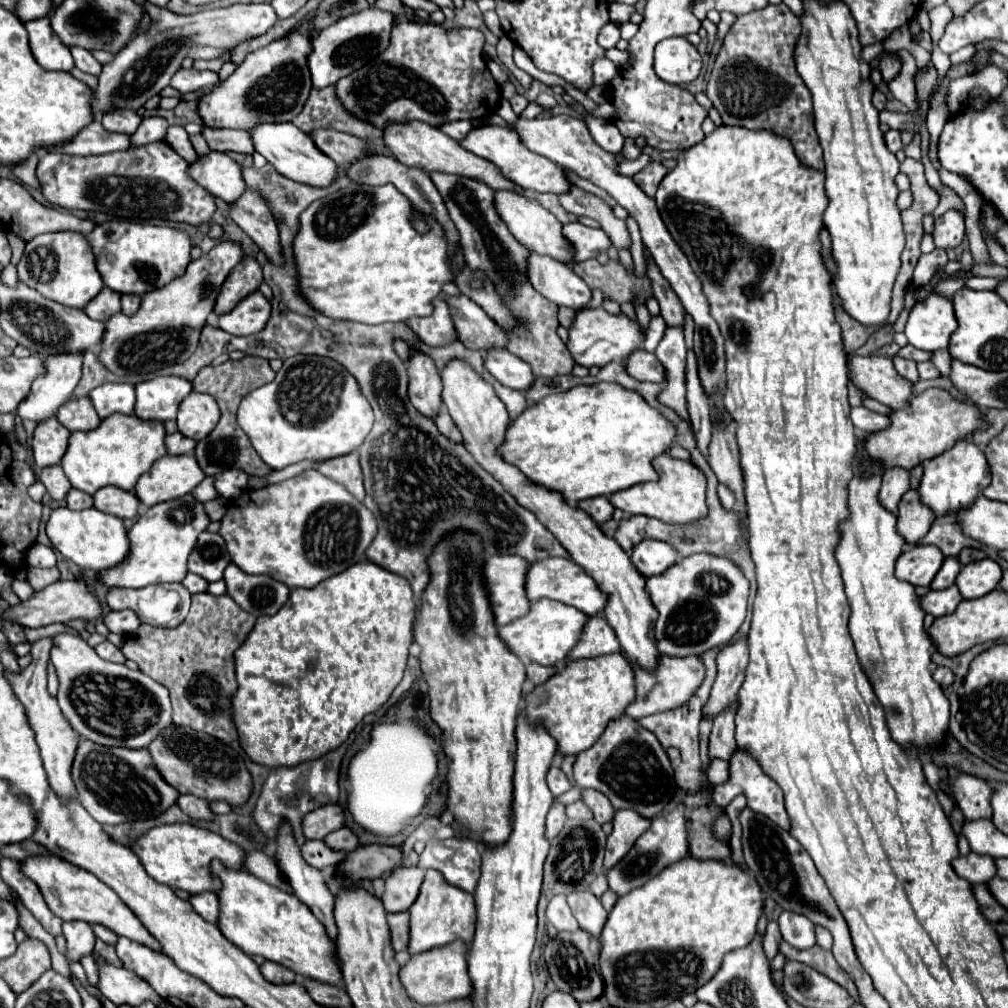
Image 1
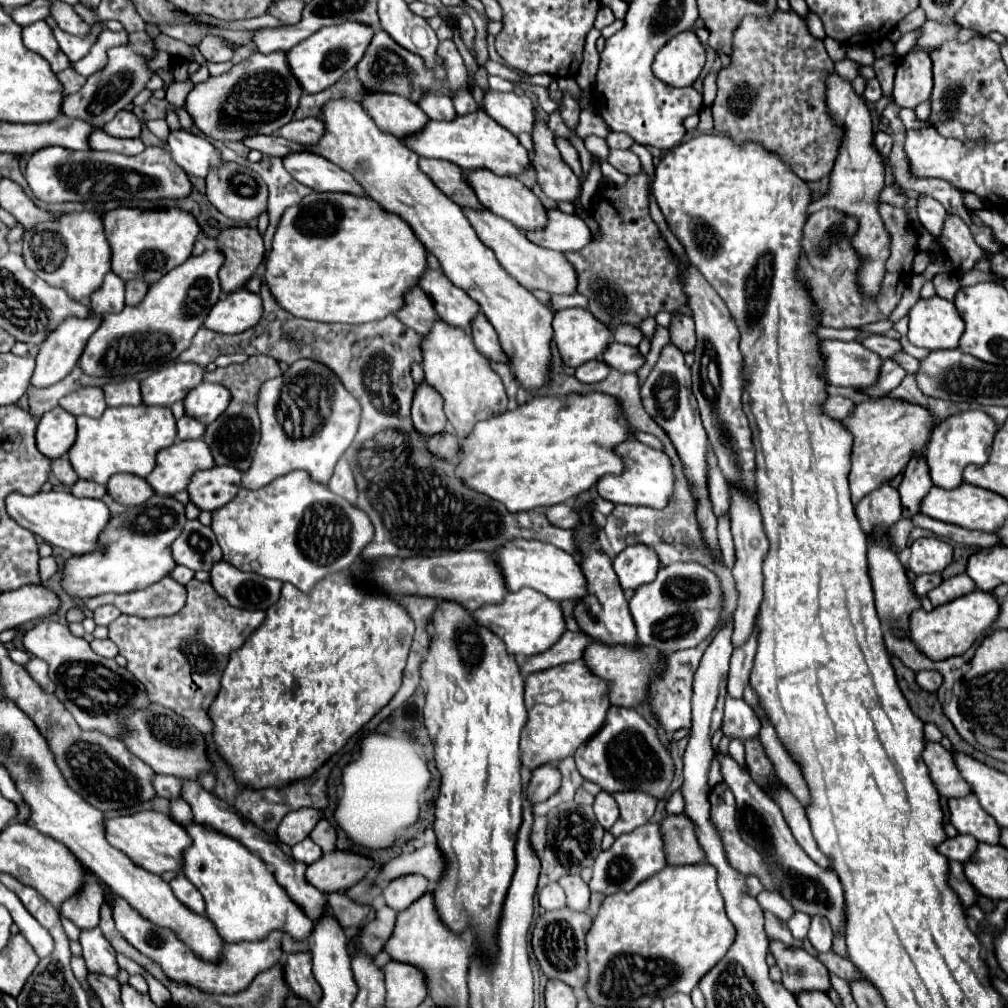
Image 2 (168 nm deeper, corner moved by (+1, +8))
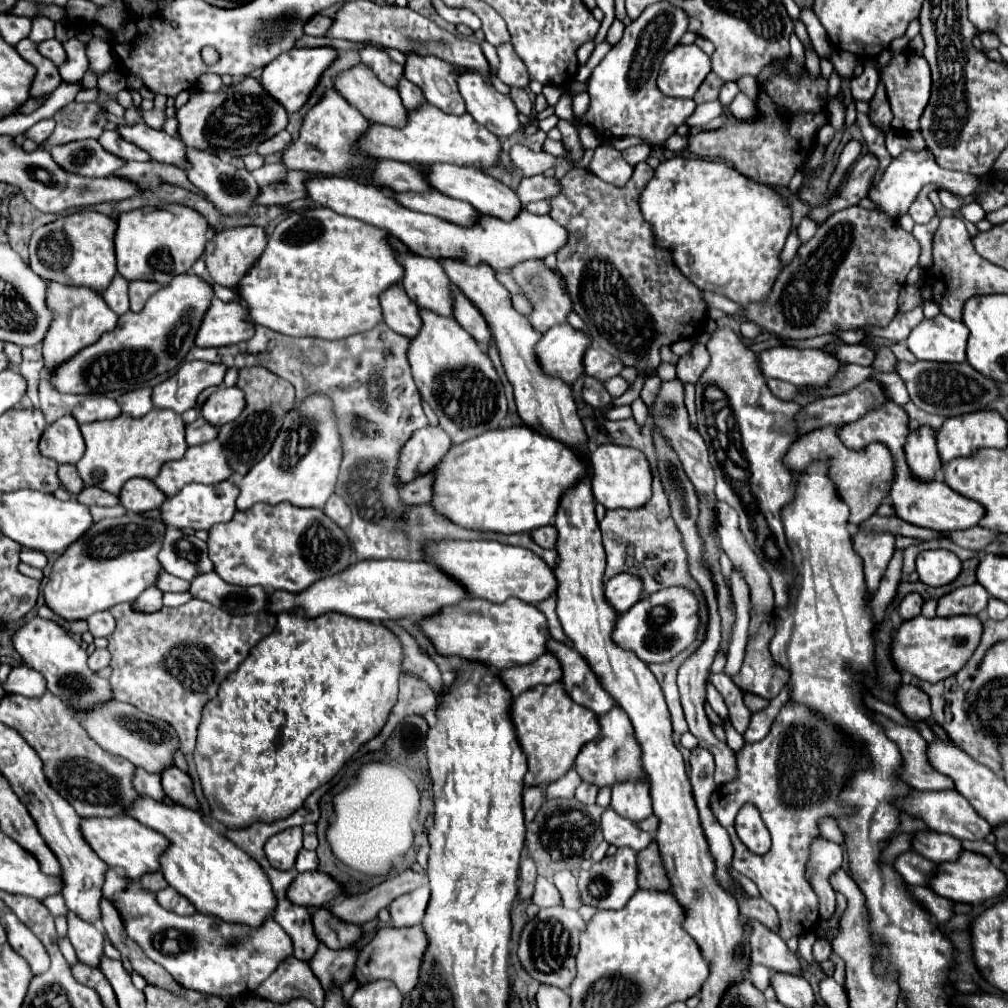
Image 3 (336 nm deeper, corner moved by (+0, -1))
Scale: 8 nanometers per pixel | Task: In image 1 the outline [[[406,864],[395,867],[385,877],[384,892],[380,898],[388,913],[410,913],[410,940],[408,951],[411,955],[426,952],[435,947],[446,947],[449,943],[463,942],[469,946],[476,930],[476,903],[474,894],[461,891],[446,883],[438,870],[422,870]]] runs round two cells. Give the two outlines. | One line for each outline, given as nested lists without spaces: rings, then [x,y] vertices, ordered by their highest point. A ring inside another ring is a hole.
[[[403,863],[385,877],[385,890],[380,900],[388,913],[408,911],[418,898],[424,871],[418,866],[405,867]]]
[[[424,870],[418,898],[415,899],[410,913],[410,940],[408,951],[411,955],[426,952],[435,947],[446,947],[449,943],[463,942],[469,946],[476,930],[476,903],[474,894],[461,891],[446,883],[438,870]]]

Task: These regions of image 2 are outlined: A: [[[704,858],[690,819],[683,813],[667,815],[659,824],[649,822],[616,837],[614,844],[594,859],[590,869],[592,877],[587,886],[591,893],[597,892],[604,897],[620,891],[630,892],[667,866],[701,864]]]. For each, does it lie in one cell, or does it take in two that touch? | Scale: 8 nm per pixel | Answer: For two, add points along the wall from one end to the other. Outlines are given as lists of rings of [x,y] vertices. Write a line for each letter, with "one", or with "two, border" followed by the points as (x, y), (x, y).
A: two, border (659, 824), (659, 831), (662, 834), (662, 848), (667, 865)

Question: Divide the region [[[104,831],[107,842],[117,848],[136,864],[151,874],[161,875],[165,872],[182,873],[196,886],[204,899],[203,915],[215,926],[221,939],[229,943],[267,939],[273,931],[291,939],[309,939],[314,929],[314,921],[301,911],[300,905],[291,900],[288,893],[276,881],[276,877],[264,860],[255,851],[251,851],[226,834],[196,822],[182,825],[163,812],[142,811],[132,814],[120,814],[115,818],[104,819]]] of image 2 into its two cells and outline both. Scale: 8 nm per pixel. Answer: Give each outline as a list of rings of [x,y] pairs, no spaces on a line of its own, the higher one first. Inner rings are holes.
[[[142,811],[132,814],[120,814],[115,818],[104,819],[104,831],[107,842],[117,848],[136,864],[151,874],[165,872],[181,873],[183,851],[192,844],[192,839],[184,825],[179,824],[170,815],[163,812]]]
[[[196,822],[184,825],[192,844],[183,851],[181,873],[196,886],[204,899],[203,915],[215,926],[221,939],[229,943],[267,939],[273,931],[291,939],[309,939],[314,921],[301,911],[300,905],[276,881],[264,860],[226,834]]]

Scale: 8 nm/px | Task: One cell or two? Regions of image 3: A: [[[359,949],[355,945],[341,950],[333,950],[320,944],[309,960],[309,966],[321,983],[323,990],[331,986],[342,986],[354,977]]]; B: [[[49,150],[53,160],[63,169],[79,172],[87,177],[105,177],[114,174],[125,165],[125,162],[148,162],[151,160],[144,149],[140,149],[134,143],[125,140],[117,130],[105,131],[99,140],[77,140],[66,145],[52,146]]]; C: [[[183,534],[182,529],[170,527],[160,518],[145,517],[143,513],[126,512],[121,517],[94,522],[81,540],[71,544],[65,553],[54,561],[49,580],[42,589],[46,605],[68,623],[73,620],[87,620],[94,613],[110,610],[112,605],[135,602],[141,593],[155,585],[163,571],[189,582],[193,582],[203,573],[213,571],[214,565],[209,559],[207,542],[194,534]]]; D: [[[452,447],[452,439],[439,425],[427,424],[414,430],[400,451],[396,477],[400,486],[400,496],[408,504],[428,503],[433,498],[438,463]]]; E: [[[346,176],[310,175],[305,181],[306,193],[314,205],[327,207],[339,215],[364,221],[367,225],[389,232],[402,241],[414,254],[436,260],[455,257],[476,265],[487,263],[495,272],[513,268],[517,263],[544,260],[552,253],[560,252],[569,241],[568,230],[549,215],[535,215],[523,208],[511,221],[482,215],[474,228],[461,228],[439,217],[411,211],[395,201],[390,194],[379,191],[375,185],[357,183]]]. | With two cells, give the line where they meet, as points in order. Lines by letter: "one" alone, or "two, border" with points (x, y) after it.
A: one
B: two, border (99, 140), (98, 142), (108, 152), (112, 152), (126, 161)
C: two, border (169, 526), (162, 541), (162, 547), (157, 555), (164, 570)
D: two, border (436, 467), (426, 472), (420, 472), (411, 480), (401, 485)
E: one

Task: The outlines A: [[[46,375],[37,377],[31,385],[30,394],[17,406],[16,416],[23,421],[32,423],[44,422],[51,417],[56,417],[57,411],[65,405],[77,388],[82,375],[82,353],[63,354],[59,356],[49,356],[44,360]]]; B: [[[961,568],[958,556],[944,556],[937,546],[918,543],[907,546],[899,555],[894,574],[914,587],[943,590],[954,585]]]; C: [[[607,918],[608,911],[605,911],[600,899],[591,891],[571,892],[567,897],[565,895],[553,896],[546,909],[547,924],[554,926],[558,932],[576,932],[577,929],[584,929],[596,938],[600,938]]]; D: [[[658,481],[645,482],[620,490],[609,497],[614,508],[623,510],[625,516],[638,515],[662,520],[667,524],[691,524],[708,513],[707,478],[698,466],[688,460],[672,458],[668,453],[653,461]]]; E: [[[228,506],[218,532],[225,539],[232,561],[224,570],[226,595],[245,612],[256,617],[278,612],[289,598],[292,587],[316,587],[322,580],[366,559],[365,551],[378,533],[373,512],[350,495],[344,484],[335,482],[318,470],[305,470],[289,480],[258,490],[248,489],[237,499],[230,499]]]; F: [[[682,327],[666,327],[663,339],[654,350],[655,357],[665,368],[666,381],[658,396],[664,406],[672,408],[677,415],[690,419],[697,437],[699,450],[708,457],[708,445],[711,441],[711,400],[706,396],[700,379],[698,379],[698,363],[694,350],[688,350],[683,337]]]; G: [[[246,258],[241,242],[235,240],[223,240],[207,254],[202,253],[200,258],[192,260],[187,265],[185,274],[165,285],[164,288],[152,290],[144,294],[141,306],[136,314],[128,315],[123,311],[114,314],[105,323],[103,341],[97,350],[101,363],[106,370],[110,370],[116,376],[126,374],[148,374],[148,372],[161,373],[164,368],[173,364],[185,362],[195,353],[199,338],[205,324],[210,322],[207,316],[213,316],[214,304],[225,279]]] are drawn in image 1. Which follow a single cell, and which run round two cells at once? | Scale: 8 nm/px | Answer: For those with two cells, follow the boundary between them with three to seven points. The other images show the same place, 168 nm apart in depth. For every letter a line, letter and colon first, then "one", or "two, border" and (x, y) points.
A: one
B: two, border (946, 556), (930, 582), (929, 587)
C: two, border (566, 897), (568, 907), (580, 928)
D: one
E: two, border (232, 563), (235, 563), (248, 573), (270, 575), (290, 588)
F: two, border (688, 350), (685, 355), (684, 386), (685, 404), (689, 418)
G: one

